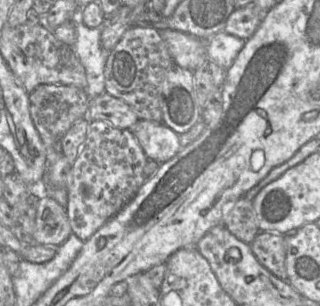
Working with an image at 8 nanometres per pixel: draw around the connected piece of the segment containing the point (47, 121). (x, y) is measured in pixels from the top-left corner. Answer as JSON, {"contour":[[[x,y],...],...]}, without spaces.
{"contour":[[[40,84],[29,93],[30,115],[46,150],[47,168],[48,163],[54,163],[63,154],[62,140],[67,131],[75,122],[86,118],[88,101],[85,90],[73,85]]]}

